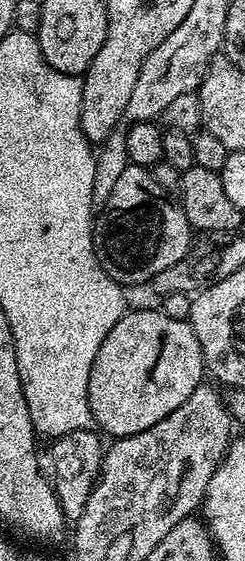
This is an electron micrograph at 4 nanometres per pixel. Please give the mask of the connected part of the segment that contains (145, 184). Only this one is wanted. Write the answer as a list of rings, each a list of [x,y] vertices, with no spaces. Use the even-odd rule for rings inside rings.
[[[128,164],[115,180],[106,206],[96,215],[93,247],[97,259],[103,272],[123,288],[137,286],[140,282],[152,283],[156,274],[183,260],[189,251],[191,227],[187,216],[165,192],[166,187],[158,183],[146,167]]]

